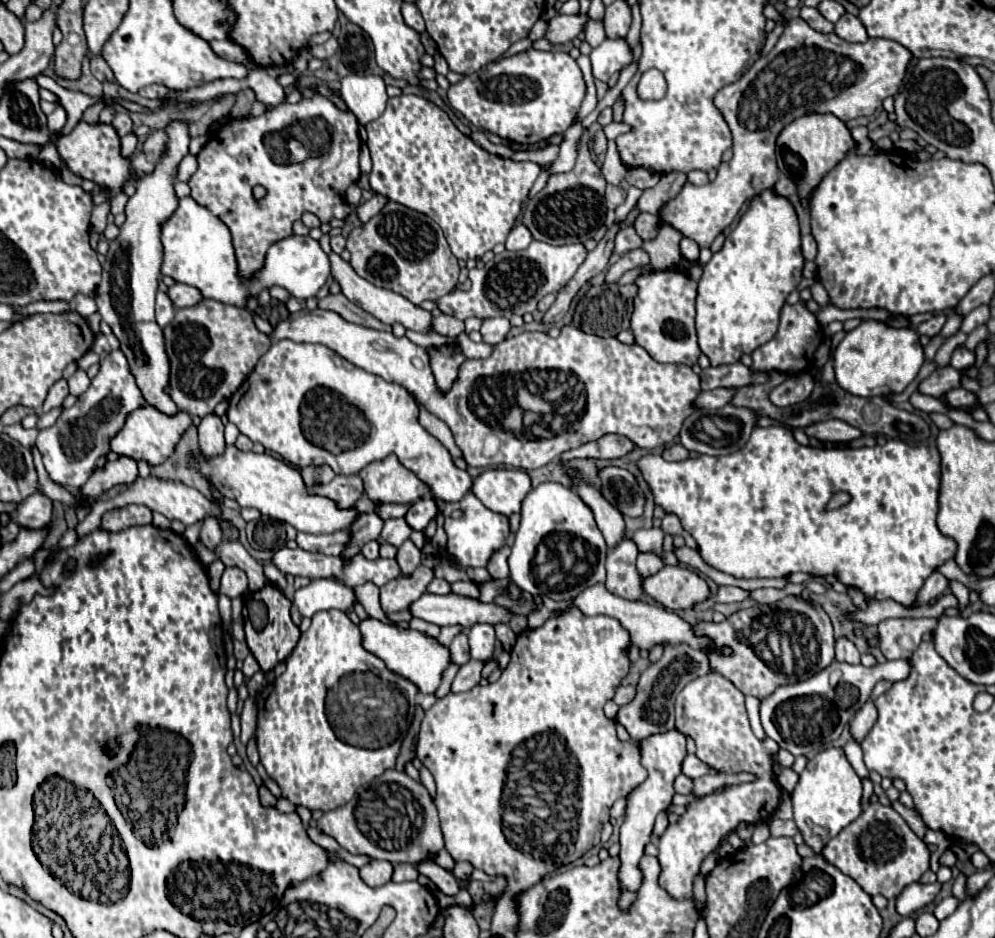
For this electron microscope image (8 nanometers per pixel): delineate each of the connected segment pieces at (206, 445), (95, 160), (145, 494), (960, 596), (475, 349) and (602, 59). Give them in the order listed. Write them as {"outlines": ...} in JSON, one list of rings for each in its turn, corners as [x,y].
{"outlines":[[[[214,413],[202,417],[198,425],[198,435],[200,435],[200,451],[206,457],[214,457],[224,451],[224,445],[226,445],[224,443],[224,425],[220,417],[216,417]]],[[[80,121],[70,135],[60,137],[58,153],[68,163],[68,169],[72,169],[82,179],[90,179],[98,185],[108,185],[112,195],[120,191],[130,171],[130,159],[124,159],[120,155],[120,137],[112,125],[88,125]]],[[[138,475],[136,481],[132,481],[128,489],[124,489],[122,493],[118,493],[118,495],[112,497],[110,501],[94,503],[94,505],[92,505],[92,513],[90,513],[84,521],[80,521],[80,523],[76,525],[76,533],[82,537],[82,535],[86,535],[86,533],[94,531],[94,529],[100,525],[102,513],[106,513],[106,511],[110,511],[110,509],[116,509],[116,507],[122,507],[122,505],[130,505],[130,503],[146,505],[148,509],[158,511],[158,513],[162,513],[162,515],[168,517],[168,519],[178,519],[178,521],[182,521],[184,525],[192,525],[192,523],[196,523],[196,521],[202,521],[202,519],[208,517],[208,515],[220,517],[220,507],[218,507],[216,503],[208,501],[200,491],[196,491],[196,489],[184,485],[184,483],[176,483],[176,481],[168,481],[168,479],[158,479],[158,477],[152,477],[152,475],[144,479],[144,477]]],[[[950,581],[950,589],[952,589],[952,593],[954,593],[956,599],[958,599],[958,611],[964,613],[966,607],[968,607],[968,597],[970,597],[968,587],[964,587],[964,585],[958,583],[958,581]]],[[[462,333],[456,339],[456,343],[460,345],[460,349],[462,349],[462,353],[464,353],[466,359],[480,359],[480,357],[488,357],[492,353],[490,345],[486,345],[486,343],[474,343],[474,341],[468,339],[466,333]]],[[[604,39],[596,49],[592,49],[590,61],[594,79],[606,83],[616,71],[622,71],[626,65],[630,65],[632,49],[624,39]]]]}

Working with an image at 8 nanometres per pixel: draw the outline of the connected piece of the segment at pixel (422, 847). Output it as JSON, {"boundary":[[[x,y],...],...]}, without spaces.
{"boundary":[[[388,769],[384,775],[360,787],[356,797],[346,805],[334,811],[326,811],[318,819],[316,827],[322,833],[334,837],[340,847],[354,855],[386,859],[394,865],[416,865],[424,859],[432,859],[444,847],[438,811],[426,787],[396,769]]]}

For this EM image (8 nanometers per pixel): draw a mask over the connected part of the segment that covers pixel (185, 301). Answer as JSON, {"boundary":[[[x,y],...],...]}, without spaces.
{"boundary":[[[184,283],[172,285],[168,289],[168,295],[170,295],[170,299],[176,307],[192,307],[192,305],[198,305],[204,299],[202,293],[196,287],[190,287],[190,285],[184,285]]]}

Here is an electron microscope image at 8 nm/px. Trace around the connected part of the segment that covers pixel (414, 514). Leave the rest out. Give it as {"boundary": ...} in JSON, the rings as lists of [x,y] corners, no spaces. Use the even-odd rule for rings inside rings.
{"boundary":[[[428,495],[428,497],[422,497],[422,499],[418,499],[416,503],[412,503],[404,519],[408,521],[408,525],[410,525],[412,529],[422,531],[422,529],[426,529],[426,525],[436,517],[436,513],[438,513],[438,507],[436,507],[434,499]]]}

